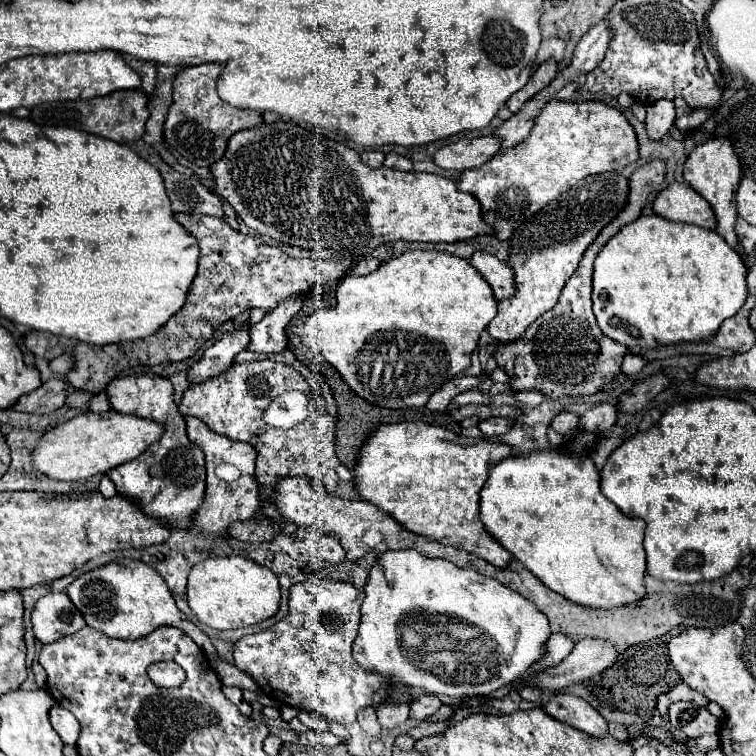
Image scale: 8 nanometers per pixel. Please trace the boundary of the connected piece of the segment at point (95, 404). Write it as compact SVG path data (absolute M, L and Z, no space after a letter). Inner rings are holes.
M105 391L93 395L93 399L89 401L89 409L95 411L95 413L101 413L101 411L109 411L111 409L111 403L109 403L109 397Z

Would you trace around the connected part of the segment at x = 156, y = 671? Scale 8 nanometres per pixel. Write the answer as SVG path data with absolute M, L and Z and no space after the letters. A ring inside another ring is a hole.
M153 663L147 669L149 679L155 687L179 687L185 681L185 671L175 663Z

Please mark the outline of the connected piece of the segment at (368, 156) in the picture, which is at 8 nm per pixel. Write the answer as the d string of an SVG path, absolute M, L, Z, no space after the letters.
M367 149L367 151L361 153L361 161L365 165L369 165L369 167L381 167L383 161L385 161L385 153L383 151L371 151L371 149Z

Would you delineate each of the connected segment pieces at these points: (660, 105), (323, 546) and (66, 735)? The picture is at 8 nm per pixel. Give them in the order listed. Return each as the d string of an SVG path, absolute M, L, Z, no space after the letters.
M663 99L663 101L655 101L651 105L647 105L647 119L645 119L645 129L649 139L657 141L661 137L665 137L671 129L671 125L675 123L675 107L673 101Z
M321 537L319 539L319 547L317 547L317 557L329 565L339 565L341 561L345 561L345 551L339 545L337 537Z
M53 705L49 709L49 721L53 725L53 729L59 733L59 737L65 743L75 743L79 737L79 721L61 705Z

